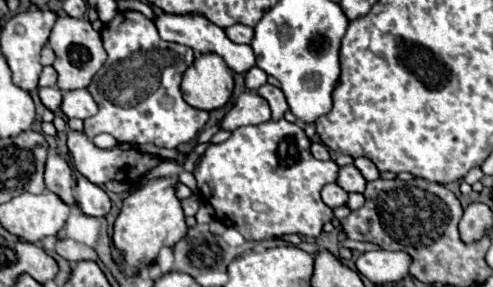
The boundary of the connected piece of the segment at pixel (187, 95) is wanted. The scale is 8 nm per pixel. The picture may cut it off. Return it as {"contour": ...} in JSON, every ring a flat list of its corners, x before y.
{"contour":[[200,55,184,73,182,93,184,101,202,111,214,111,232,97,234,79,226,63,214,55]]}

